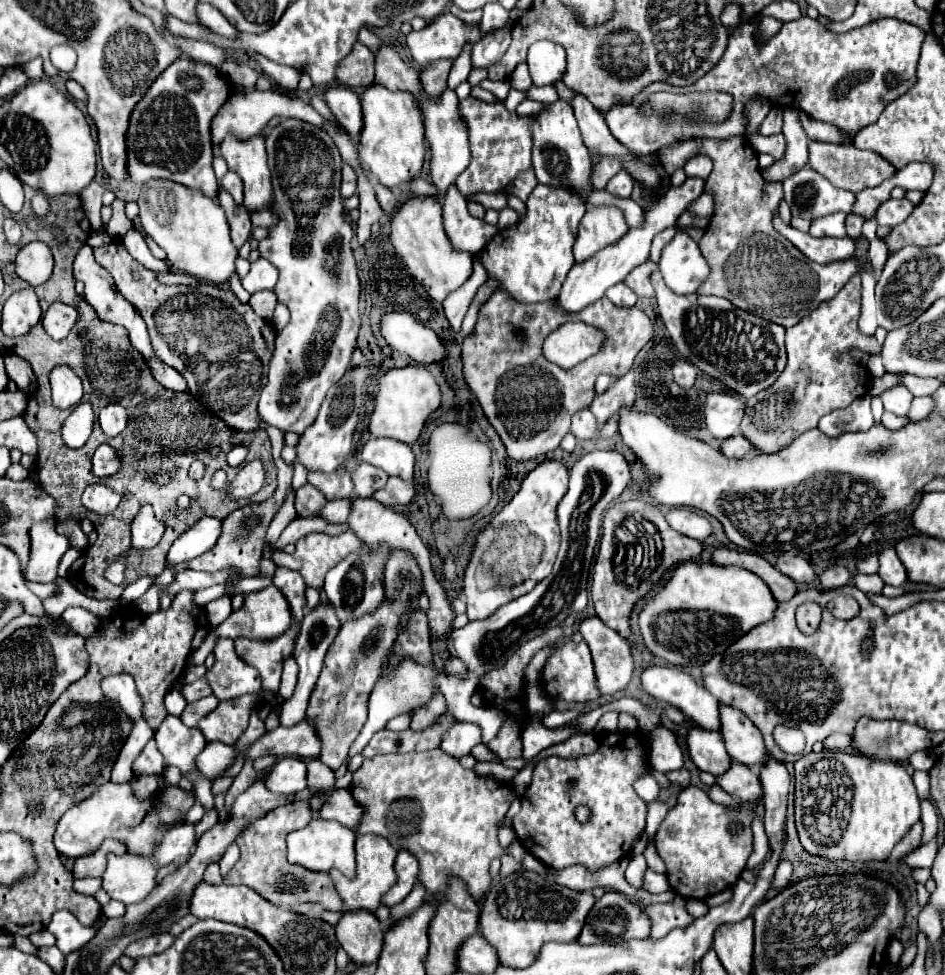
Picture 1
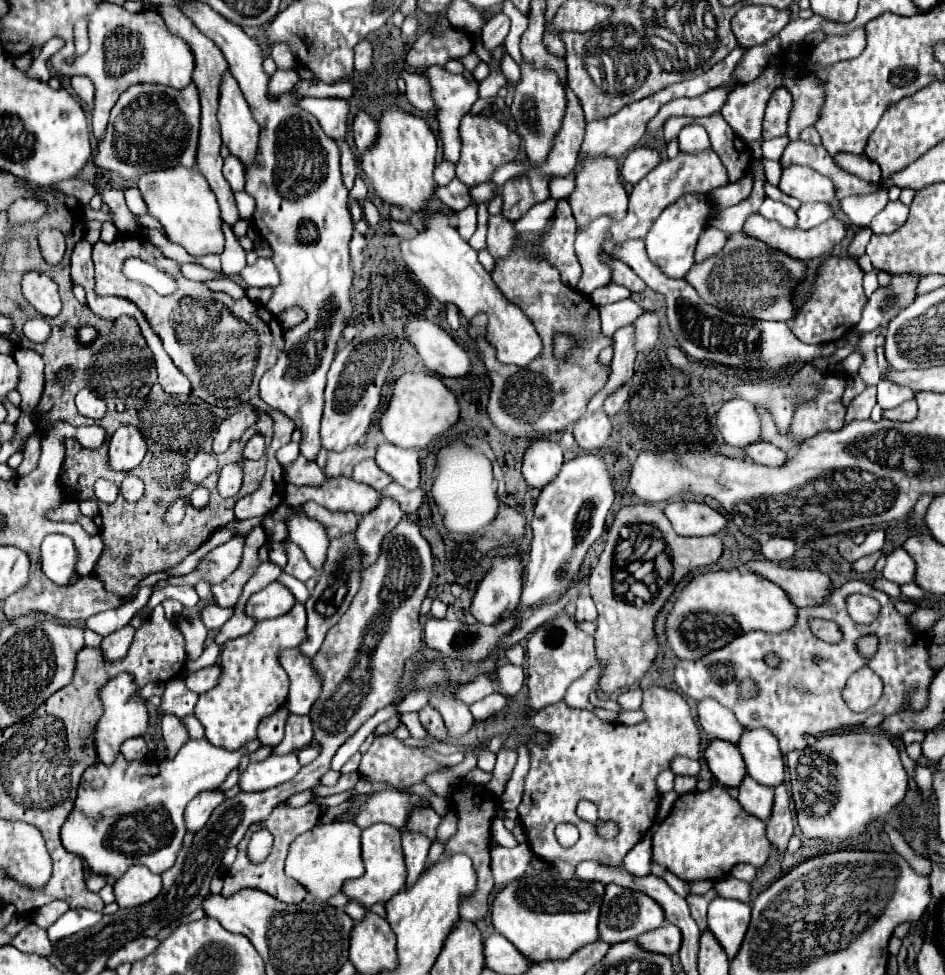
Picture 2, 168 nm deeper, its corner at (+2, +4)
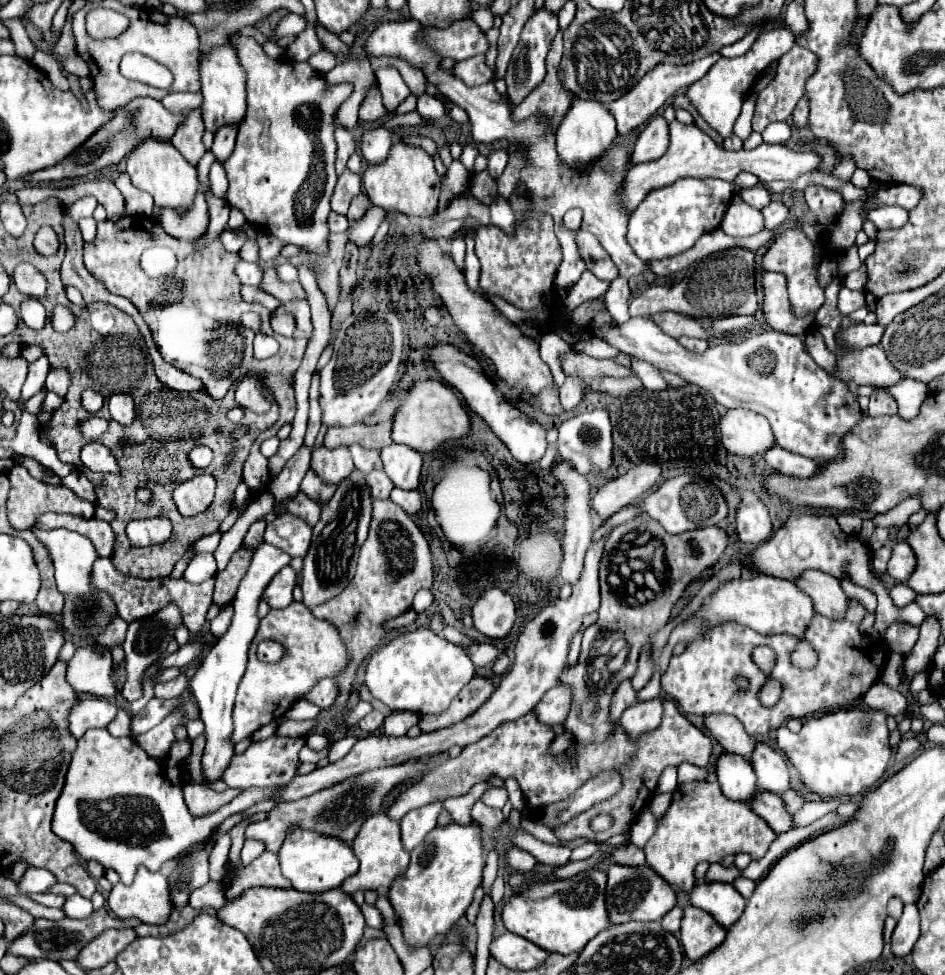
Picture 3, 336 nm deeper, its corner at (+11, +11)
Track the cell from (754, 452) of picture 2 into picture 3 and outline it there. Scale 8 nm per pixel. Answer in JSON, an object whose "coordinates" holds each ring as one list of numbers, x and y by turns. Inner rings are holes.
{"coordinates":[[772,448,764,454,764,460,778,472,786,474,786,476,796,476,796,478,812,478,820,472,822,464,818,464,816,460,792,454,784,448]]}

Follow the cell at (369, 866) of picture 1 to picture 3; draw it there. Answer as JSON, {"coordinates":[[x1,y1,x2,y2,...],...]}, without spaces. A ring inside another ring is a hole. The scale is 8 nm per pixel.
{"coordinates":[[384,812,370,816,366,820,366,824,362,824,362,830,358,832,356,840,352,842,352,850,354,850,356,858,360,860,360,870,342,882,340,888,348,894,352,894,356,890,386,892,386,888,390,888,390,880,394,880,394,876,400,876,402,872,406,872,406,864,410,860,410,854,406,852,406,848,402,846,402,840,400,840,400,824,392,818,388,818]]}

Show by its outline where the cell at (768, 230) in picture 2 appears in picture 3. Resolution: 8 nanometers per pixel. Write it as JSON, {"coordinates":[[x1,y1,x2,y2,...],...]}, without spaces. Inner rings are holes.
{"coordinates":[[734,198,730,202,730,208,726,210,726,216,724,216,720,228,728,236,738,236,738,238,752,236,752,234,762,232,762,214,760,214,760,210,750,208,742,200]]}

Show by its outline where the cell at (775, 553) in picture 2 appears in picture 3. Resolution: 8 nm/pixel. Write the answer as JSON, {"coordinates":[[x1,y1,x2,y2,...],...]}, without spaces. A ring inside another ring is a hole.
{"coordinates":[[756,500,752,504,740,502,736,510,736,534,742,542,762,544,772,534,772,522,768,516,768,508]]}

